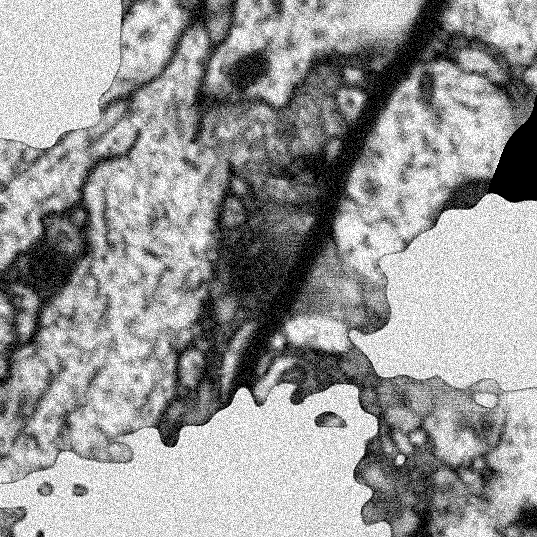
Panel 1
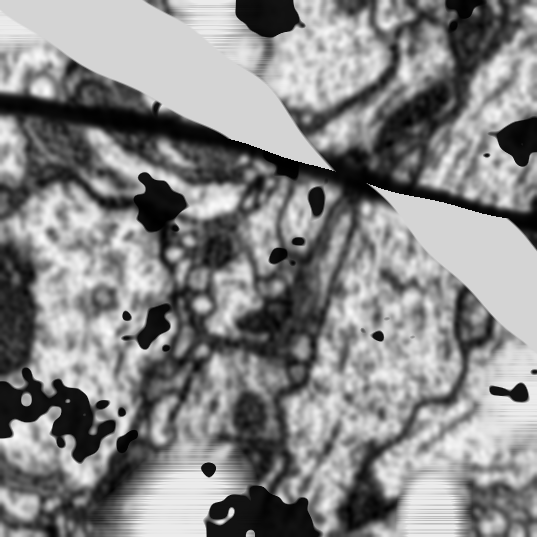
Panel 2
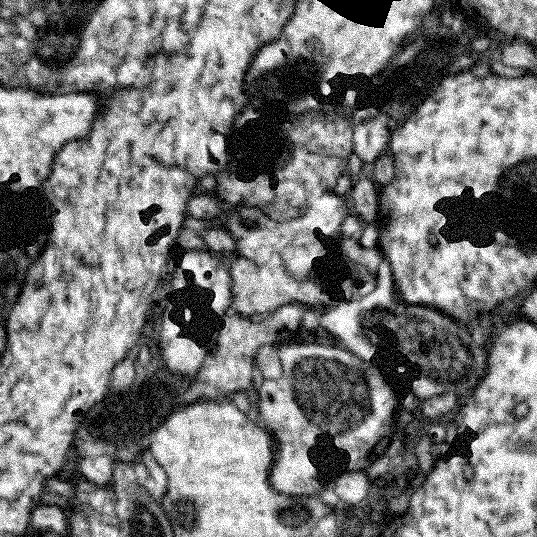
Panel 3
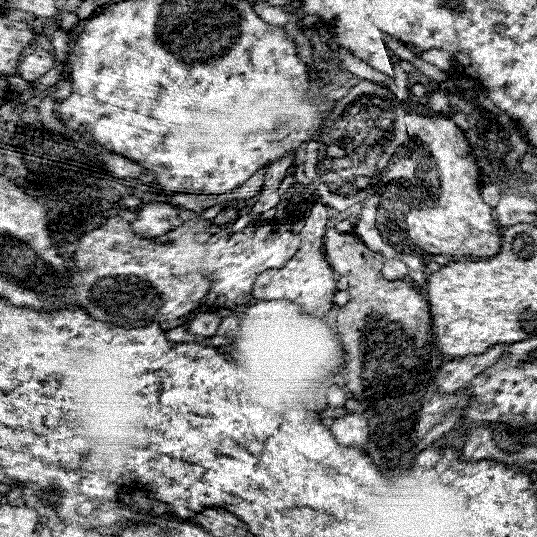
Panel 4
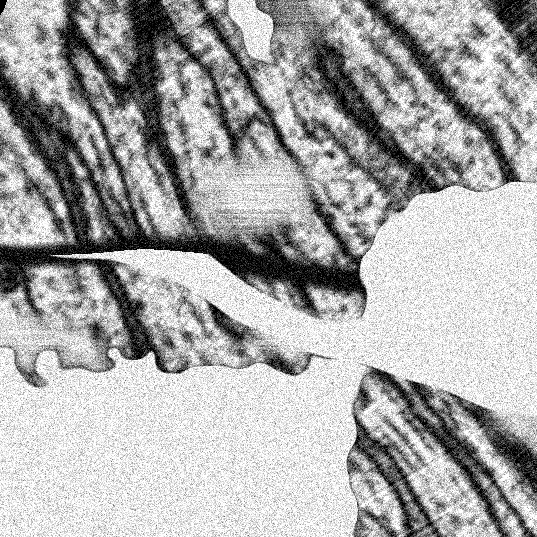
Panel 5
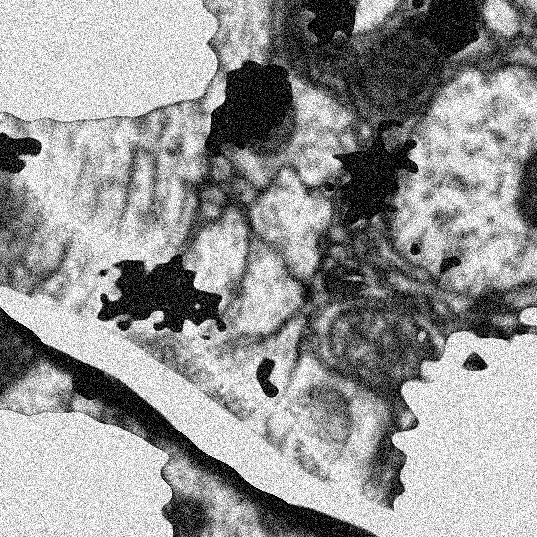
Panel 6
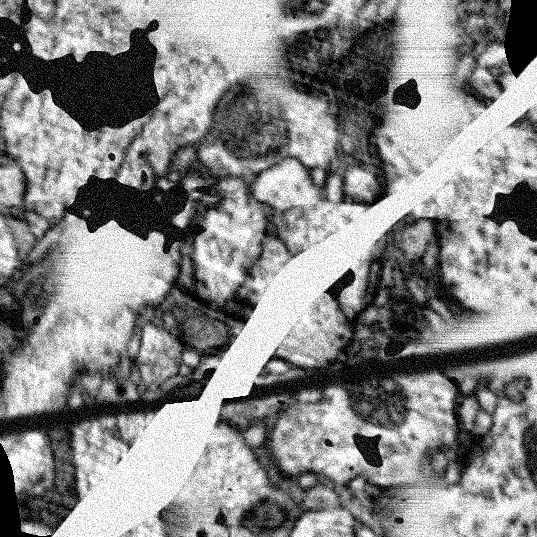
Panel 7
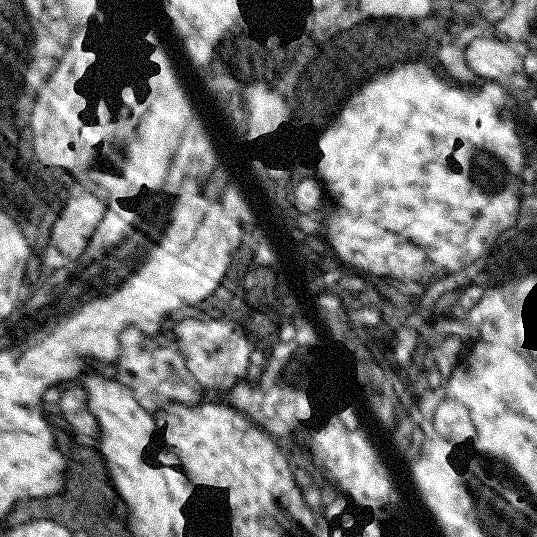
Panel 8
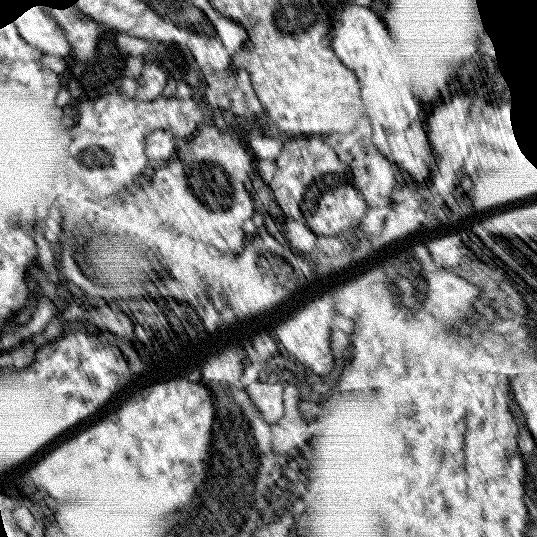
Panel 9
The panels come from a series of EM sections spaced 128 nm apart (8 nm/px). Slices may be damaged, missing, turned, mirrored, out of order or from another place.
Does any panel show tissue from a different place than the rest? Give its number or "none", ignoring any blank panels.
5

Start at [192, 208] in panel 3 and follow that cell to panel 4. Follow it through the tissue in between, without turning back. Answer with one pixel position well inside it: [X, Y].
[205, 324]

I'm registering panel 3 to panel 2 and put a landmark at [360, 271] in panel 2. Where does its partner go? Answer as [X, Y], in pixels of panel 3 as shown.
[139, 265]

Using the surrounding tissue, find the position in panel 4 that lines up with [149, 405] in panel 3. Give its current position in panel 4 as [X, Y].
[392, 391]

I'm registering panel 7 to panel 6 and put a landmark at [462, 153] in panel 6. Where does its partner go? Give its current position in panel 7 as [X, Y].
[450, 192]

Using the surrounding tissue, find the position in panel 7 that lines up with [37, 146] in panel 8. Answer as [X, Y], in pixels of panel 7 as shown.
[9, 139]

